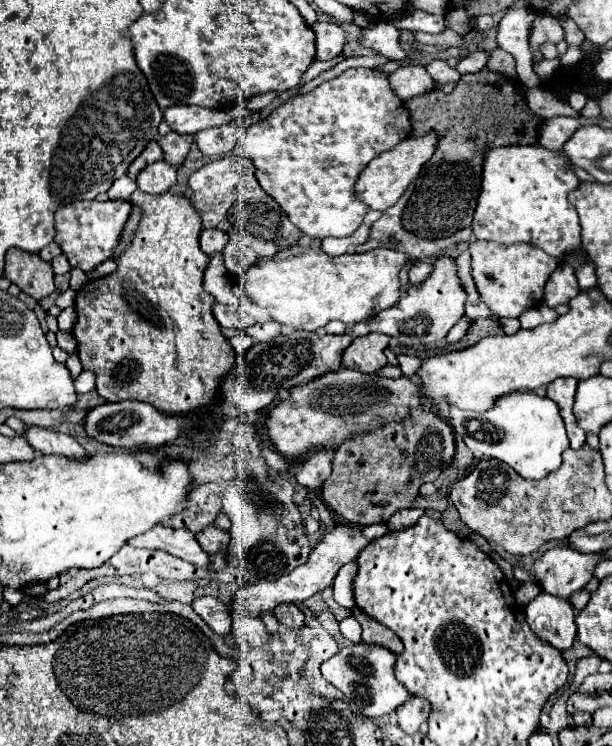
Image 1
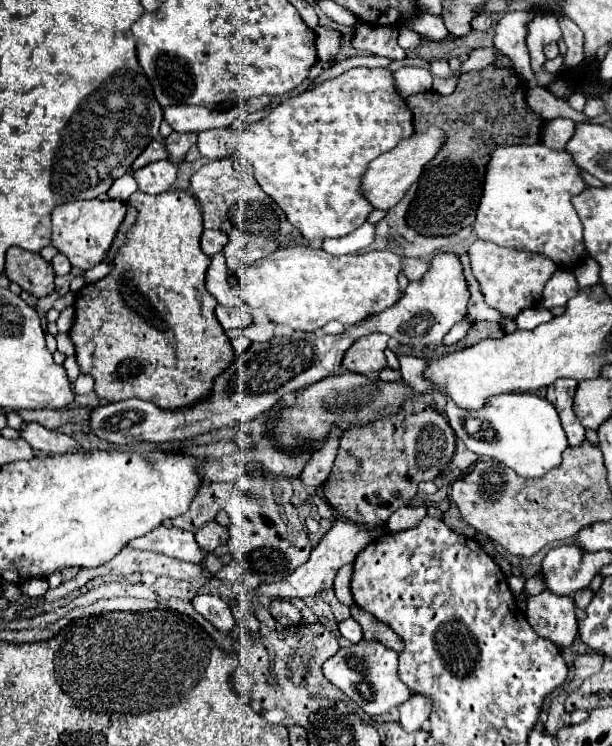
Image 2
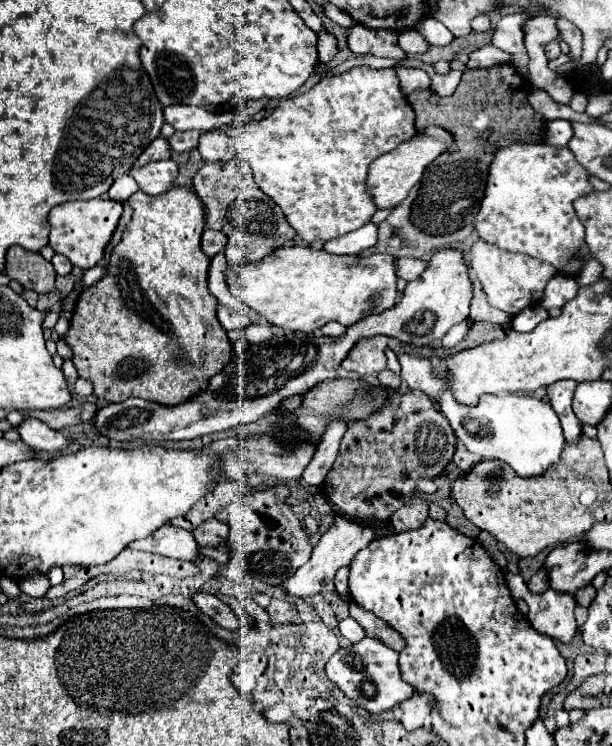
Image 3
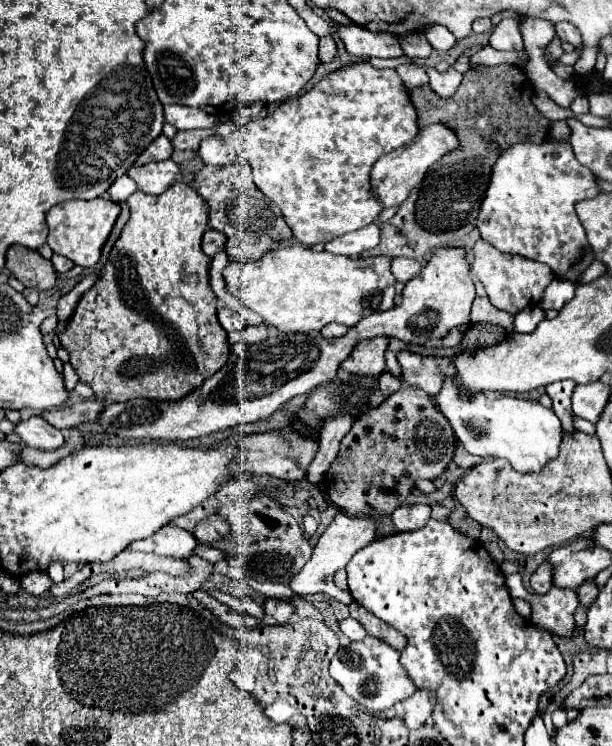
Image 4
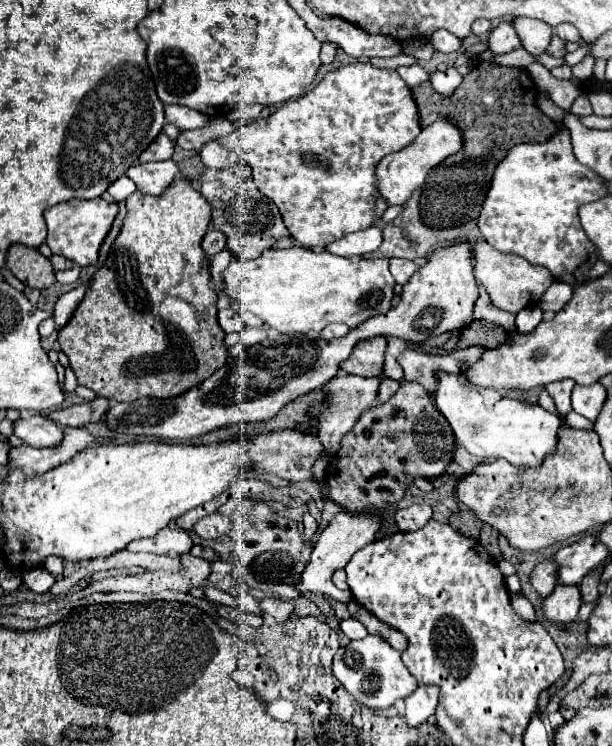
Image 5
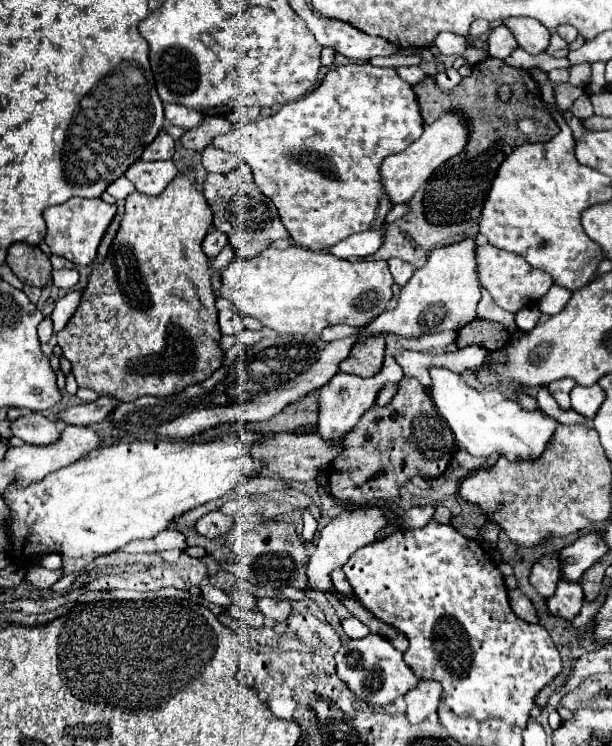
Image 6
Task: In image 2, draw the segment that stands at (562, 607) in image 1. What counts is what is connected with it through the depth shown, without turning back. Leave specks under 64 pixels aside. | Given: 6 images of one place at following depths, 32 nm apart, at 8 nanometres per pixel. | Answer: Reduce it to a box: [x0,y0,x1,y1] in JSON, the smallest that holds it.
[526,590,578,646]

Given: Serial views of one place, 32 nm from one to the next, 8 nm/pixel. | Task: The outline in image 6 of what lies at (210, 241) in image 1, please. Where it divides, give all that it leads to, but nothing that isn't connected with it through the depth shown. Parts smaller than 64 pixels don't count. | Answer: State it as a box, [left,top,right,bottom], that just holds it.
[202,230,228,258]

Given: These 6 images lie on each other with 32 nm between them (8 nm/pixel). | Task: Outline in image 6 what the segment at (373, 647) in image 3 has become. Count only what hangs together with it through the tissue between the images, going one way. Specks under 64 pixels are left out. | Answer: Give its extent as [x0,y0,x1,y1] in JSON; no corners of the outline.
[336,632,420,706]

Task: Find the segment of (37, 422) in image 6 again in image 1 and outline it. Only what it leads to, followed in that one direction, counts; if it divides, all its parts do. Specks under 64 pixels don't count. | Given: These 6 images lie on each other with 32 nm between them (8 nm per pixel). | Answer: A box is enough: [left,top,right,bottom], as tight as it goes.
[22,426,86,458]

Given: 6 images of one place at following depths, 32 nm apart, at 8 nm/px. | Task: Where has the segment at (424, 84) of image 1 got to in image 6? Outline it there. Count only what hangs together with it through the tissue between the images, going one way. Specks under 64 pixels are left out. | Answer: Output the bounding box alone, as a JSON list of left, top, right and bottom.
[398,66,424,84]

